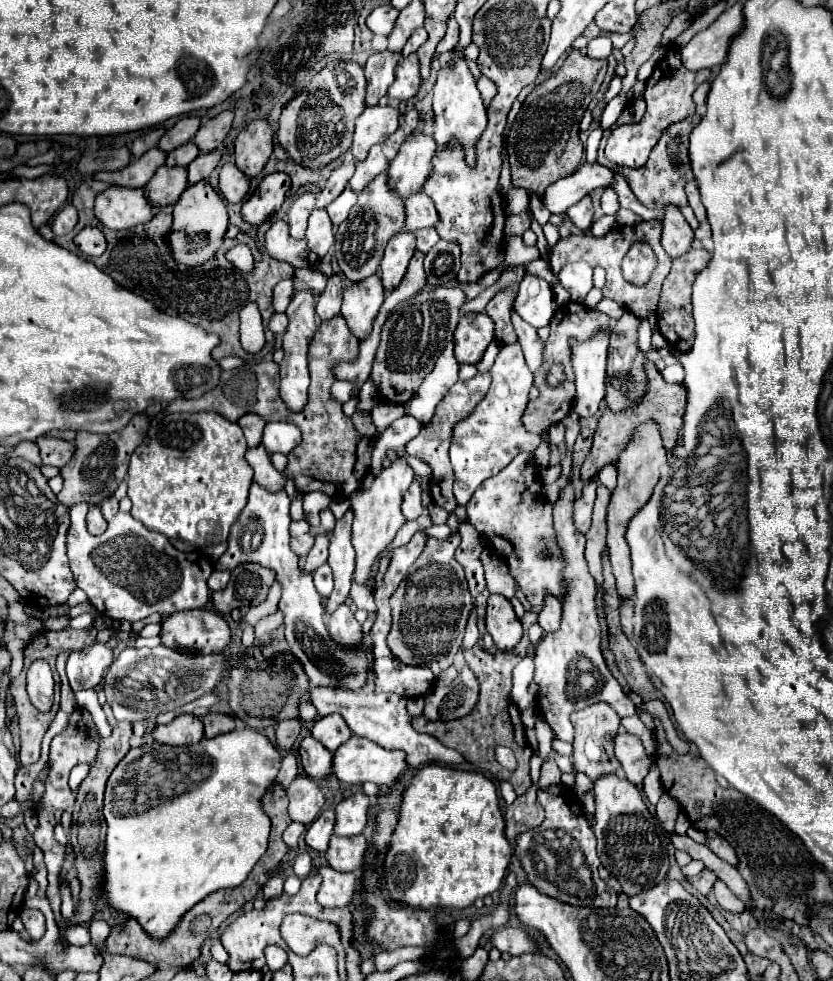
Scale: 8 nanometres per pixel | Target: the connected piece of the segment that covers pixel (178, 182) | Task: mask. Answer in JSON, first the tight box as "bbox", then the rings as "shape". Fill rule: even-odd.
{"bbox":[144,165,188,207],"shape":[[[162,165],[156,169],[144,193],[154,207],[166,207],[174,205],[186,187],[188,187],[188,173],[184,167]]]}

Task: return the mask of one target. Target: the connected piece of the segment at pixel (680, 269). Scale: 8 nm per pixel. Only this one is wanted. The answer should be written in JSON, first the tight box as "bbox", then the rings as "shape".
{"bbox":[658,249,712,353],"shape":[[[696,249],[682,257],[676,257],[672,261],[672,271],[668,273],[668,277],[664,279],[664,285],[662,285],[662,293],[660,293],[660,301],[658,301],[658,329],[668,339],[672,349],[676,349],[680,353],[688,351],[694,341],[694,319],[692,319],[692,303],[690,303],[692,281],[696,277],[696,273],[708,265],[710,257],[712,255],[706,249]]]}

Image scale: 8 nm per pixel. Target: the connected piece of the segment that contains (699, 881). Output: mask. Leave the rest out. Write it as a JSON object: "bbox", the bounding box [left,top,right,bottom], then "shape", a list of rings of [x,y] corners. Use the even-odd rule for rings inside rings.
{"bbox":[686,869,716,895],"shape":[[[704,869],[702,873],[694,875],[694,877],[686,877],[686,881],[700,893],[700,895],[708,895],[708,891],[712,889],[714,881],[716,881],[716,875],[710,873],[708,869]]]}

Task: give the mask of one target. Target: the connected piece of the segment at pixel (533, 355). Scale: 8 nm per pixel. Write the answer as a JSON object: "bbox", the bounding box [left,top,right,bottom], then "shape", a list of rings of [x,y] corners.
{"bbox":[512,309,542,373],"shape":[[[512,309],[512,325],[514,325],[514,331],[518,335],[518,343],[524,351],[526,363],[528,363],[530,371],[534,373],[542,363],[542,343],[538,341],[536,329],[532,325],[528,325],[514,309]]]}

